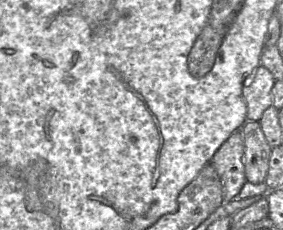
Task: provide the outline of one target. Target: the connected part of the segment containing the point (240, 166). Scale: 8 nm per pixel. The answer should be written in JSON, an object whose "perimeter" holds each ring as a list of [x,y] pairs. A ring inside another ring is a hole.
{"perimeter":[[[238,130],[219,147],[210,161],[222,182],[224,202],[237,198],[246,182],[243,155],[243,137]]]}

